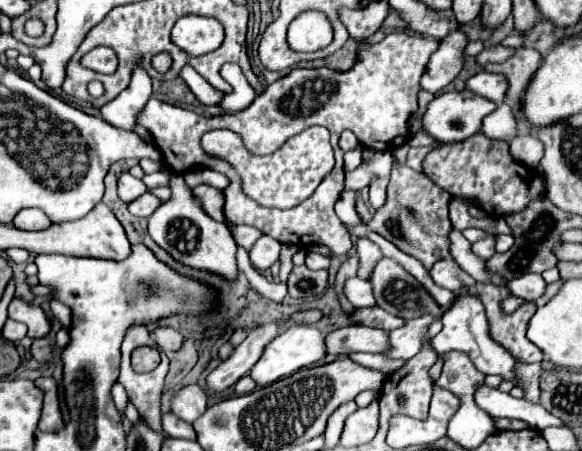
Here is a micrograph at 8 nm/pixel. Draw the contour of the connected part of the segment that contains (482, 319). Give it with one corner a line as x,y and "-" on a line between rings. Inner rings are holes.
461,289
459,299
443,313
441,321
443,321
443,331
431,339
431,347
437,355
449,353
449,351
463,351
471,357
471,361
481,373
501,375
503,379
515,381
515,375
513,375
515,359
511,353
507,353
507,349
503,349
495,339
491,339
489,321
487,321
483,303
475,295
471,295
467,289

